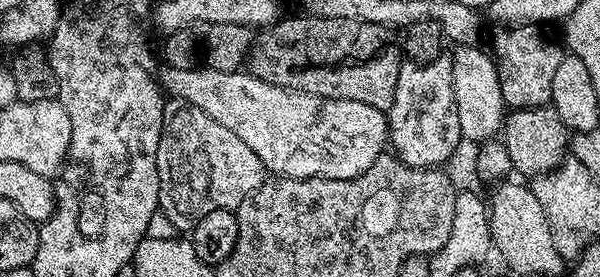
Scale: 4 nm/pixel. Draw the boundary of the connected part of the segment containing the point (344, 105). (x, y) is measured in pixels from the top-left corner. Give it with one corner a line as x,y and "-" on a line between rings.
197,65
193,69
164,66
157,78
162,90
170,98
191,103
197,109
209,113
213,121
225,125
229,133
237,133
237,137
241,137
241,141
245,141
245,145
257,153
264,168
275,177
312,179
322,175
325,179
356,179
384,154
389,143
386,114
361,101
326,99
304,91
286,91
284,87
261,81
243,69
218,71
206,65

